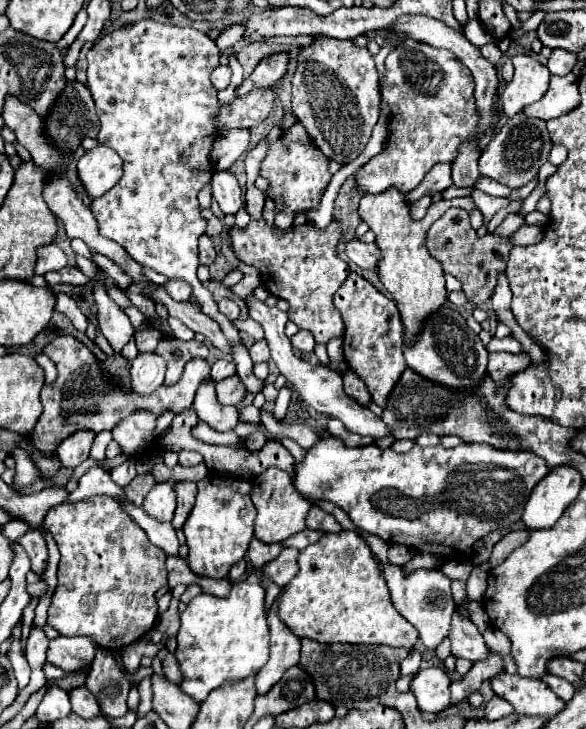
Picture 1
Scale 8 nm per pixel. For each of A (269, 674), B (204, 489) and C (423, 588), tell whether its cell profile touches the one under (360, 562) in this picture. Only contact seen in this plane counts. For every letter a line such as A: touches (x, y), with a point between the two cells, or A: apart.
A: touches (282, 620)
B: apart
C: touches (394, 604)

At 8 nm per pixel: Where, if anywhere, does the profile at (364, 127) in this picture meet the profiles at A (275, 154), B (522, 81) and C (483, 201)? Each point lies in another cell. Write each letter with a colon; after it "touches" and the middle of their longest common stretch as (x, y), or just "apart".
A: touches (321, 152)
B: apart
C: apart

